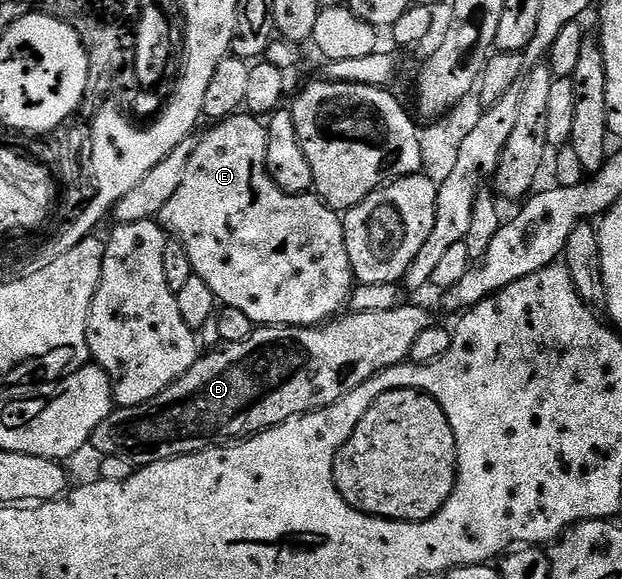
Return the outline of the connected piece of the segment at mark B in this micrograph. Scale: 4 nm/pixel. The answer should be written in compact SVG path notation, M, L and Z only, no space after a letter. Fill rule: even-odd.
M404 302L399 307L390 310L378 310L377 312L352 310L347 314L341 314L335 317L335 319L325 323L323 326L314 328L294 328L291 326L257 327L247 340L229 343L227 346L221 347L221 352L212 352L209 356L208 353L201 355L192 369L186 374L182 374L182 378L178 378L166 390L162 390L162 394L150 398L150 402L140 404L137 408L116 408L113 410L94 430L90 441L90 448L93 448L96 452L100 452L99 455L101 457L126 456L136 458L139 452L144 452L144 458L142 458L143 463L153 464L159 460L172 460L175 456L188 456L192 452L202 452L206 448L224 446L229 442L239 441L241 438L255 436L256 433L262 432L266 428L273 428L282 422L286 422L292 416L303 416L304 413L311 412L314 408L330 406L334 402L338 402L338 398L342 398L350 390L362 386L362 382L366 382L374 374L378 374L395 364L405 363L412 355L412 347L418 338L418 334L422 334L422 330L426 330L429 326L430 320L428 320L426 309L419 308L416 304L407 304L407 302Z

